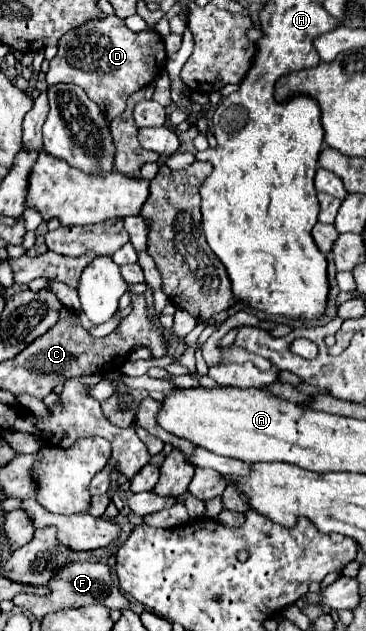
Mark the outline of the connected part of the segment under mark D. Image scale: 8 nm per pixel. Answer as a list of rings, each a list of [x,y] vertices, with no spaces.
[[[106,16],[104,20],[86,22],[86,26],[78,26],[60,38],[58,54],[50,60],[46,82],[50,86],[58,82],[82,86],[88,98],[100,106],[102,114],[114,120],[124,112],[126,100],[134,92],[152,84],[164,72],[164,62],[164,40],[154,30],[132,32],[122,18]]]

